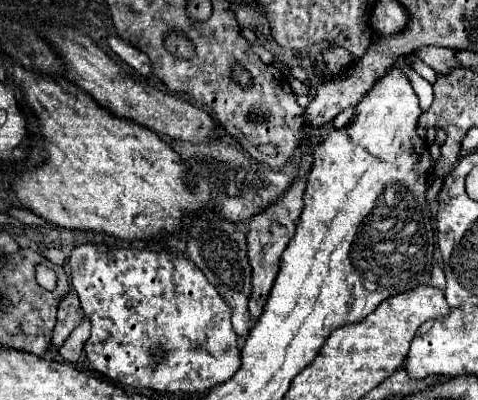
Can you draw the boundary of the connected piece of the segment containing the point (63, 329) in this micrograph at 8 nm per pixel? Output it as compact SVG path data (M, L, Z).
M71 290L67 296L61 298L61 304L59 304L59 310L57 310L57 324L55 324L53 336L51 336L51 344L55 348L61 348L61 344L69 338L69 334L81 322L81 318L83 318L83 312L81 312L81 306L79 306L77 292Z

